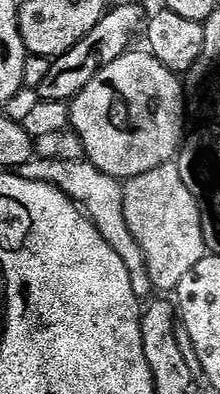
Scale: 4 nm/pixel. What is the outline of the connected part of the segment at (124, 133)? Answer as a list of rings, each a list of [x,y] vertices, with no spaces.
[[[130,49],[114,63],[101,68],[94,79],[72,98],[68,107],[71,130],[82,141],[84,157],[95,168],[99,168],[100,172],[118,180],[143,176],[143,172],[151,172],[151,168],[159,168],[165,162],[174,161],[186,137],[187,90],[182,79],[172,74],[163,64],[159,64],[153,54],[141,50]]]

